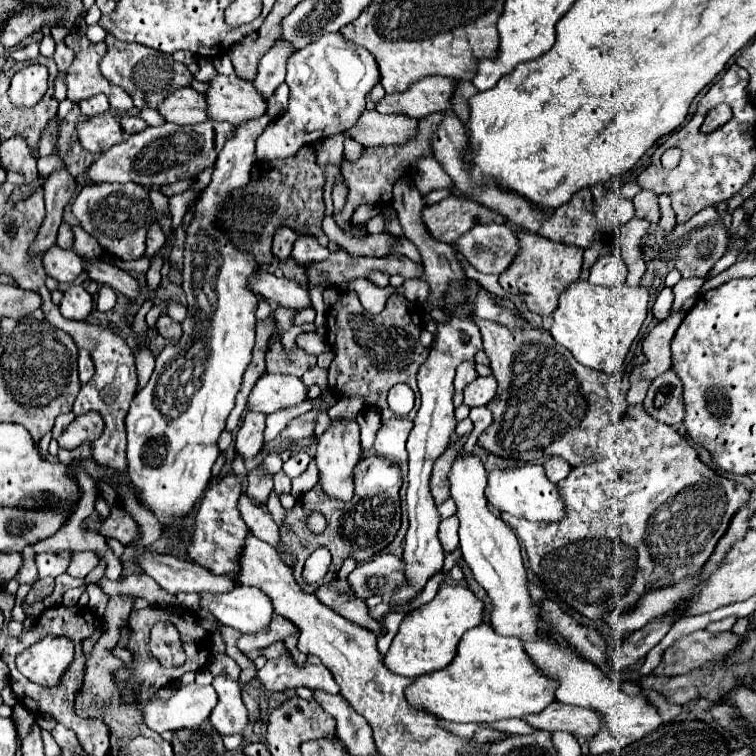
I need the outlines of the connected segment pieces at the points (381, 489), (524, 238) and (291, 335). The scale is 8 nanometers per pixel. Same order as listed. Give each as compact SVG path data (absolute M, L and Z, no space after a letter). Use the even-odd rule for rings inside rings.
M375 455L365 457L355 465L353 481L355 481L355 491L353 491L351 501L333 499L317 485L311 493L305 493L303 497L297 499L297 505L293 507L293 511L287 511L285 527L281 527L281 541L297 557L293 575L305 593L313 593L313 587L309 587L309 583L305 583L305 579L301 577L301 569L303 569L305 559L315 551L315 547L323 545L331 551L331 557L333 557L331 569L327 571L327 575L321 581L321 583L331 583L337 579L337 571L343 565L345 557L351 555L357 561L371 559L373 555L383 551L395 539L395 535L401 527L399 489L403 485L403 479L401 479L401 469L395 461L385 459L385 457L375 457ZM313 511L323 513L323 517L327 521L327 529L319 535L309 535L309 531L305 527L305 519Z
M519 231L519 261L507 269L507 273L499 275L499 285L515 295L521 297L521 301L527 305L531 313L537 313L541 317L549 317L555 307L559 295L579 279L581 275L581 263L583 263L583 251L575 249L573 245L561 245L555 241L547 241L545 237L535 237L531 233Z
M306 323L303 325L298 325L295 327L291 327L288 331L284 332L282 336L282 343L285 349L287 351L291 351L291 349L294 349L297 344L296 344L296 337L297 335L309 331L315 331L316 327L314 323Z

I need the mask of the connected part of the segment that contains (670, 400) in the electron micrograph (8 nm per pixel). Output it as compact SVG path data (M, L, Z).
M665 371L653 379L651 389L645 397L645 409L655 419L683 419L683 383L675 371Z

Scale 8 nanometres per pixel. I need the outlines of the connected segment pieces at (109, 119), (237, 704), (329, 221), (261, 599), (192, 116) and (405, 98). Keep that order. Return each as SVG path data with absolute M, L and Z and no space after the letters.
M95 115L91 119L79 121L75 129L81 145L91 153L103 153L111 145L123 141L123 131L119 129L115 115Z
M227 675L213 677L213 689L217 691L217 705L211 711L211 725L219 729L221 735L245 731L247 727L247 709L241 699L241 689L237 681L231 681Z
M327 215L323 219L323 233L327 235L327 239L331 243L335 243L337 247L341 247L343 251L347 249L347 253L351 255L369 255L369 257L383 257L387 255L393 239L389 235L367 235L367 237L353 237L349 233L343 233L341 229L337 229L335 221L331 215Z
M235 585L225 593L199 593L199 607L209 611L221 625L241 633L263 631L273 615L267 595L245 585Z
M181 87L175 93L171 93L163 103L157 105L157 111L167 123L175 125L207 121L207 113L203 109L203 95L193 91L191 87Z
M423 77L419 81L415 81L413 85L409 85L405 91L401 93L393 93L393 95L385 95L375 109L379 113L397 113L397 115L407 115L407 117L423 117L427 113L437 113L443 109L451 109L451 101L447 101L447 97L451 95L451 81L449 77Z

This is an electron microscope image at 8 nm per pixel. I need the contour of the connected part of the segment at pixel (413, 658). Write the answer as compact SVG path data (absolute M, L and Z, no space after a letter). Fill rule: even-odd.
M447 585L437 591L433 601L413 609L399 625L397 635L383 659L391 673L419 677L431 671L445 669L457 653L457 643L465 631L483 623L483 603L463 585Z

